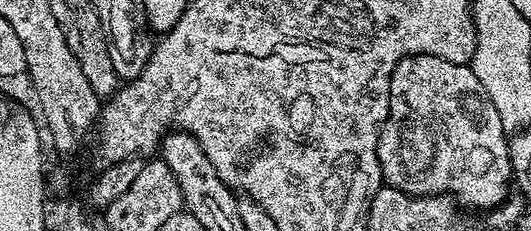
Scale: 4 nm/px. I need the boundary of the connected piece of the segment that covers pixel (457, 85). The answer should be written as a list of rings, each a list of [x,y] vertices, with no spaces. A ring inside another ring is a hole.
[[[433,53],[405,57],[396,65],[395,72],[391,75],[389,113],[387,120],[383,123],[383,128],[379,130],[379,140],[377,141],[377,157],[381,165],[383,182],[386,186],[401,189],[410,195],[447,195],[462,204],[464,208],[487,207],[486,209],[494,209],[508,198],[509,192],[507,190],[512,190],[513,187],[511,158],[507,148],[509,135],[508,132],[503,131],[506,131],[505,124],[501,121],[493,101],[489,101],[489,93],[485,93],[485,89],[481,89],[481,81],[477,81],[477,77],[471,72],[468,64],[445,61]]]

